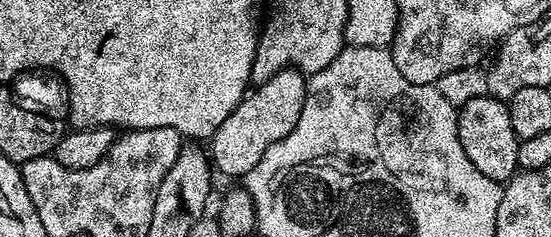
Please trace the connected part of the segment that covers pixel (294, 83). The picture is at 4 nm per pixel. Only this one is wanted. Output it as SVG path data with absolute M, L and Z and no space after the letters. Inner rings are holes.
M283 68L273 78L248 93L211 137L209 154L216 171L227 176L246 177L261 160L265 150L273 142L285 138L297 126L306 97L306 75L296 68Z

